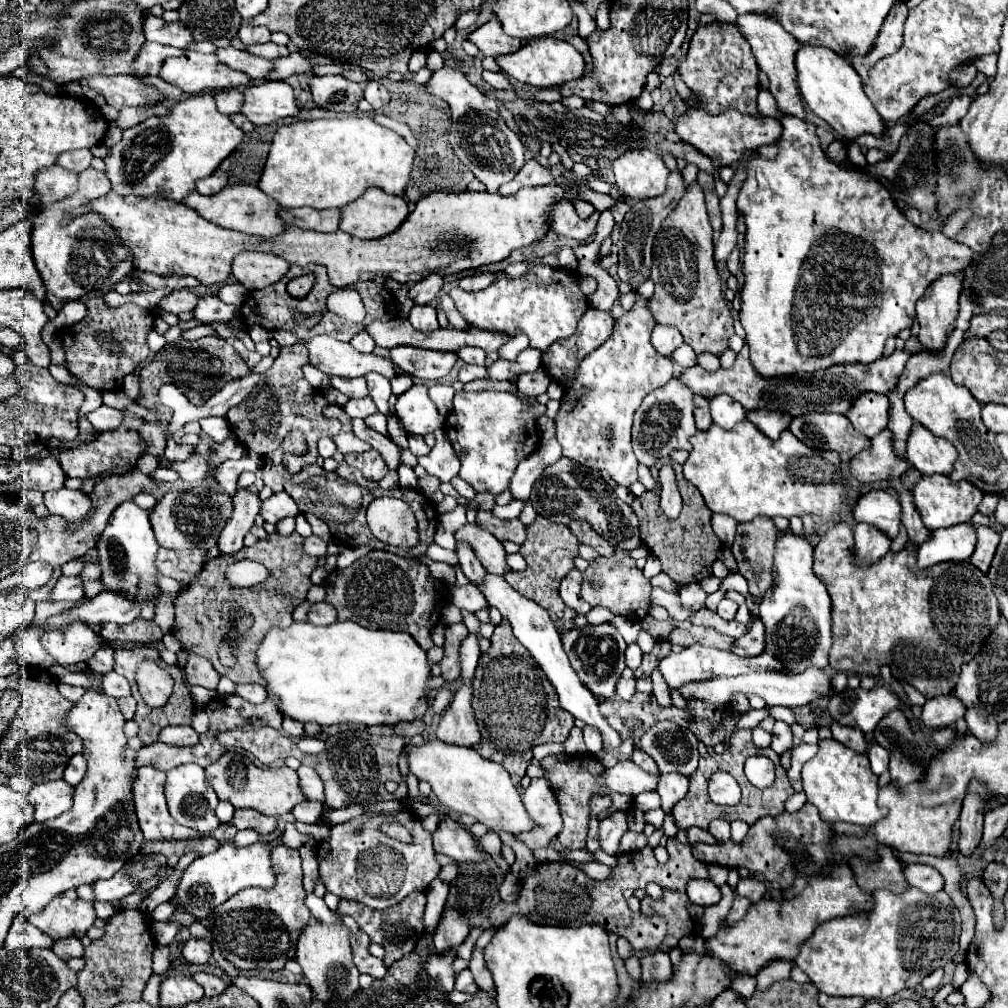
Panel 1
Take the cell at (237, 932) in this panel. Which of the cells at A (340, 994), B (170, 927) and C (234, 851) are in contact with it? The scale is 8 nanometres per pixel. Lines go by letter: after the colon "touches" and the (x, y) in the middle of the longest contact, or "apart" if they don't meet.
A: touches (298, 938)
B: apart
C: touches (251, 887)

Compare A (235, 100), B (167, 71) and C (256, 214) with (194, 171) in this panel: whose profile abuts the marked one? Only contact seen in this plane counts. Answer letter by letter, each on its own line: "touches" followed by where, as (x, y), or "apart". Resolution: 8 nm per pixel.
A: touches (217, 108)
B: touches (197, 94)
C: touches (188, 194)

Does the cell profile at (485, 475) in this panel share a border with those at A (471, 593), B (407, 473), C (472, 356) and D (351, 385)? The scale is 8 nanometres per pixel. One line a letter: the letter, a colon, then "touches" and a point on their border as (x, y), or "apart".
A: apart
B: apart
C: apart
D: apart

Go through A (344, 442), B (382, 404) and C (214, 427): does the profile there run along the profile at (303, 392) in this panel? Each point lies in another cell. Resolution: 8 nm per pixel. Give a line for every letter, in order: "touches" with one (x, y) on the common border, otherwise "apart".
A: touches (333, 417)
B: apart
C: touches (229, 423)

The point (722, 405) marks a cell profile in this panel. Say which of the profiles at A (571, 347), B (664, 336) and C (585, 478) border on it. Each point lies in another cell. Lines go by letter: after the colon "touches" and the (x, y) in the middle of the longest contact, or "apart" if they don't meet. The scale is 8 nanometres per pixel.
A: apart
B: apart
C: apart

